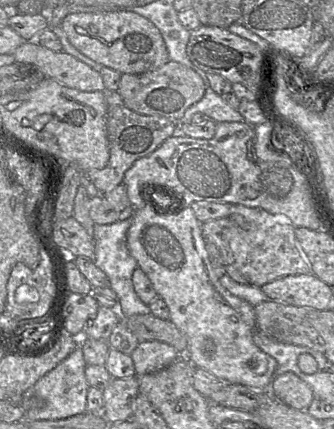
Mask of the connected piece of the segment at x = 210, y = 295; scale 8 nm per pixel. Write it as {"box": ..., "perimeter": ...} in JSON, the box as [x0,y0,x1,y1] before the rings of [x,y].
{"box":[127,190,277,391],"perimeter":[[[148,190],[144,194],[143,191],[142,199],[144,206],[136,209],[131,217],[127,246],[138,267],[150,279],[158,297],[167,304],[169,320],[185,336],[186,358],[194,367],[208,371],[224,383],[243,385],[255,391],[267,391],[274,379],[277,362],[258,348],[253,341],[256,332],[254,306],[231,294],[221,285],[220,279],[215,274],[202,235],[202,223],[198,221],[190,206],[177,208],[175,200],[168,192]]]}

